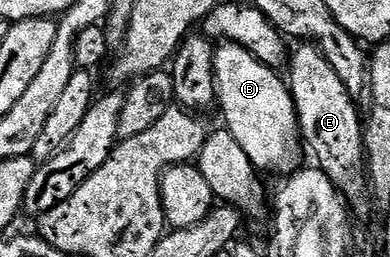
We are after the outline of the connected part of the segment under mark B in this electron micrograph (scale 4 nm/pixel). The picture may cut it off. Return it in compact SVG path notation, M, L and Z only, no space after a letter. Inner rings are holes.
M224 42L215 47L215 97L217 107L223 110L225 129L245 149L249 161L253 161L255 170L260 173L276 171L282 177L290 176L300 170L305 159L305 147L299 134L299 118L295 112L295 102L291 96L291 88L279 76L280 72L274 67L267 67L249 49L245 49L236 43Z

